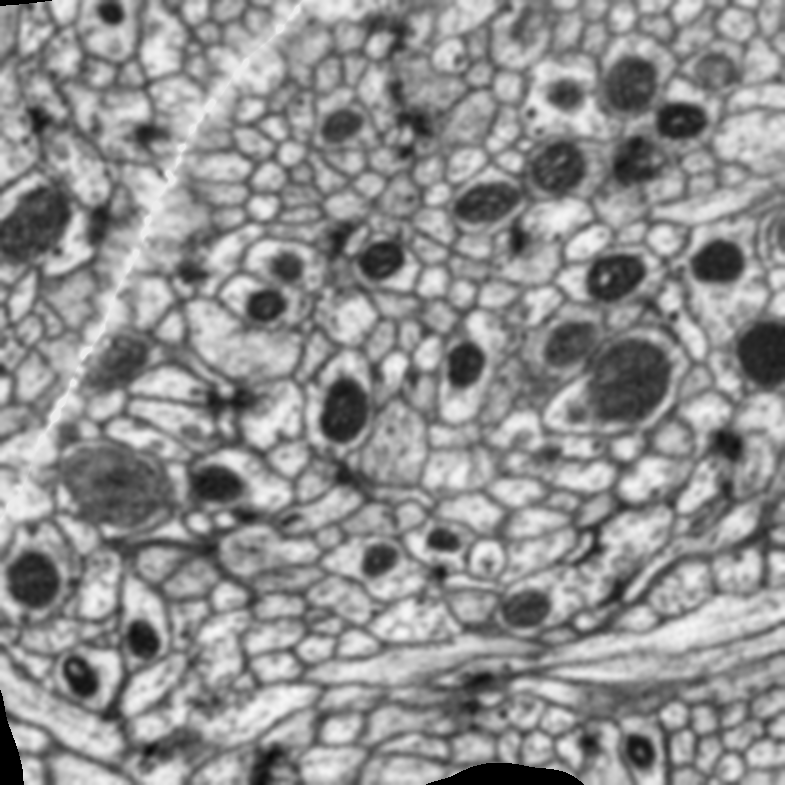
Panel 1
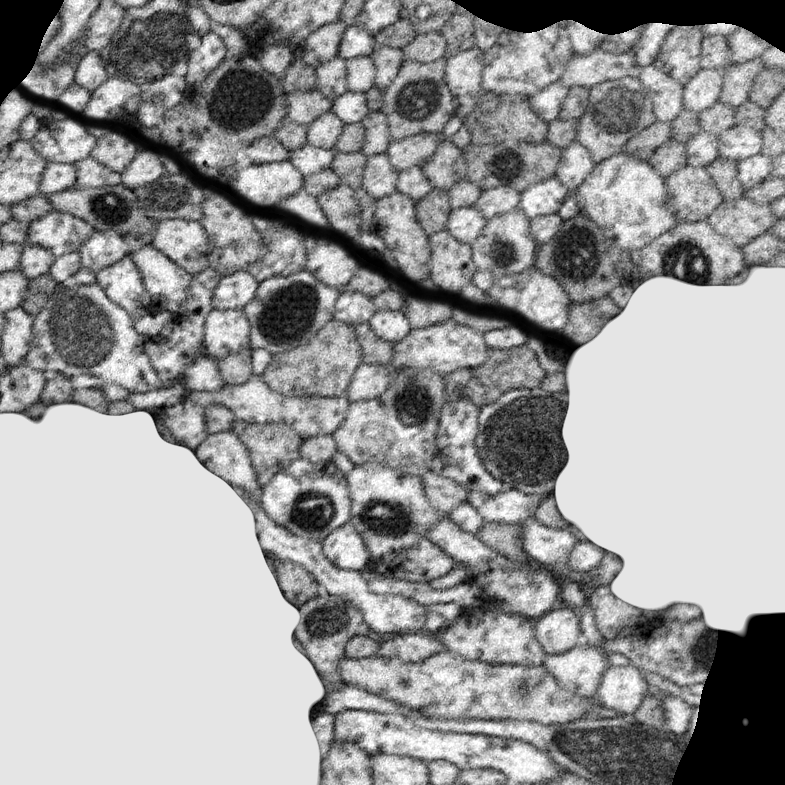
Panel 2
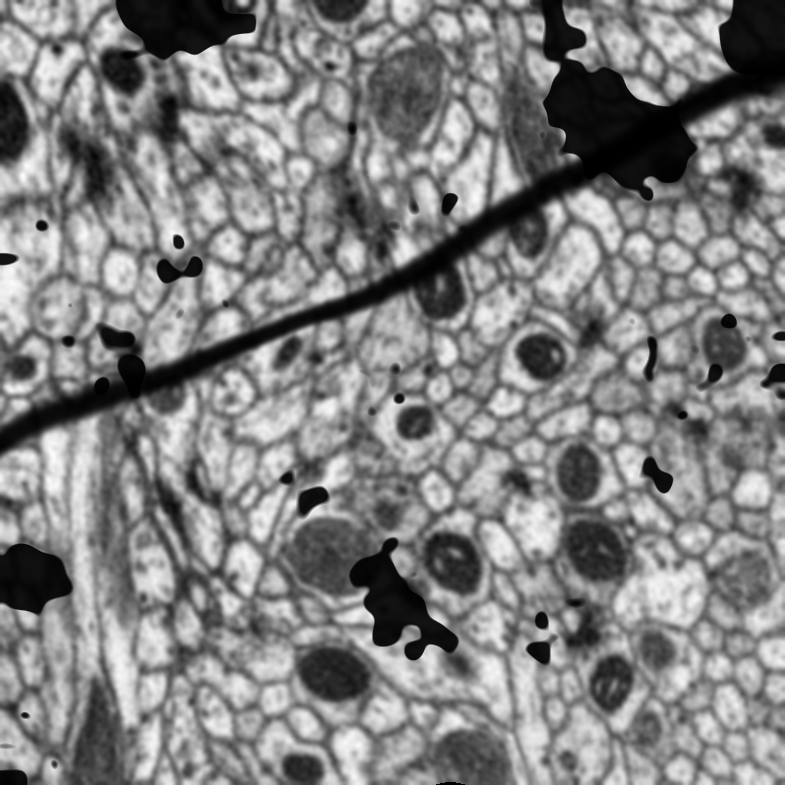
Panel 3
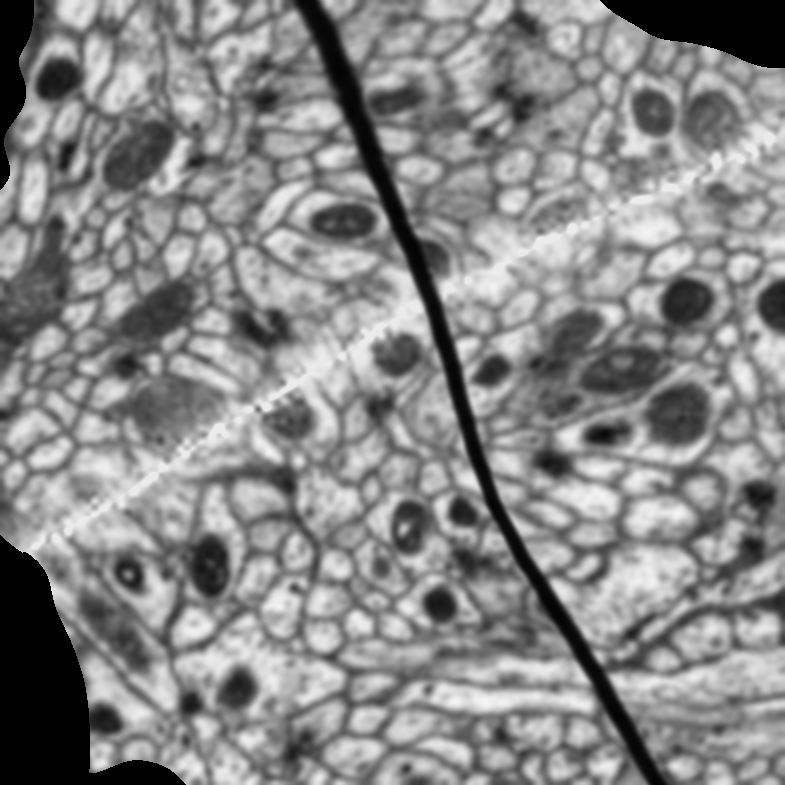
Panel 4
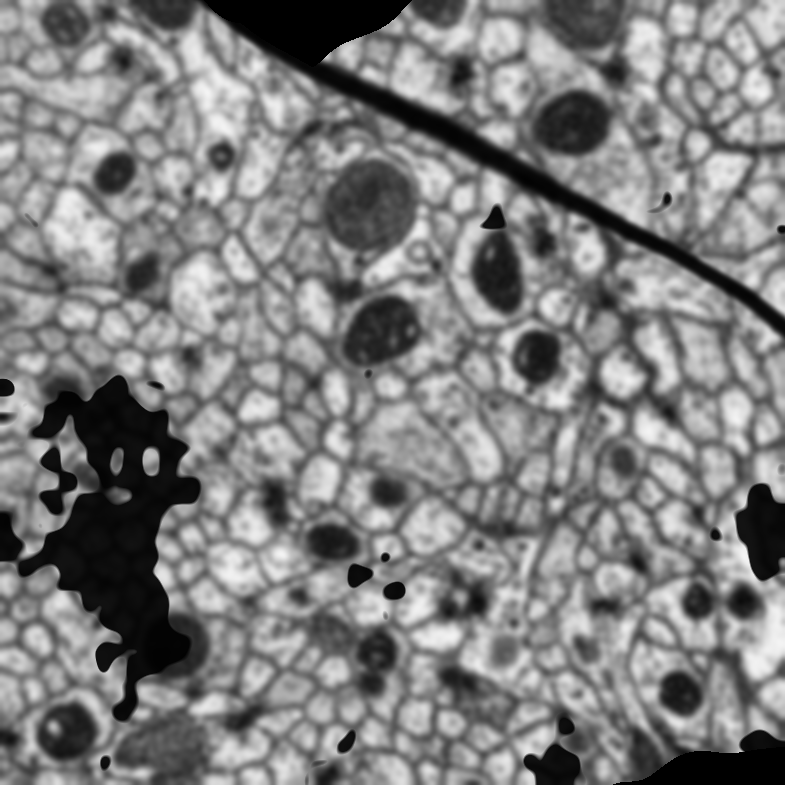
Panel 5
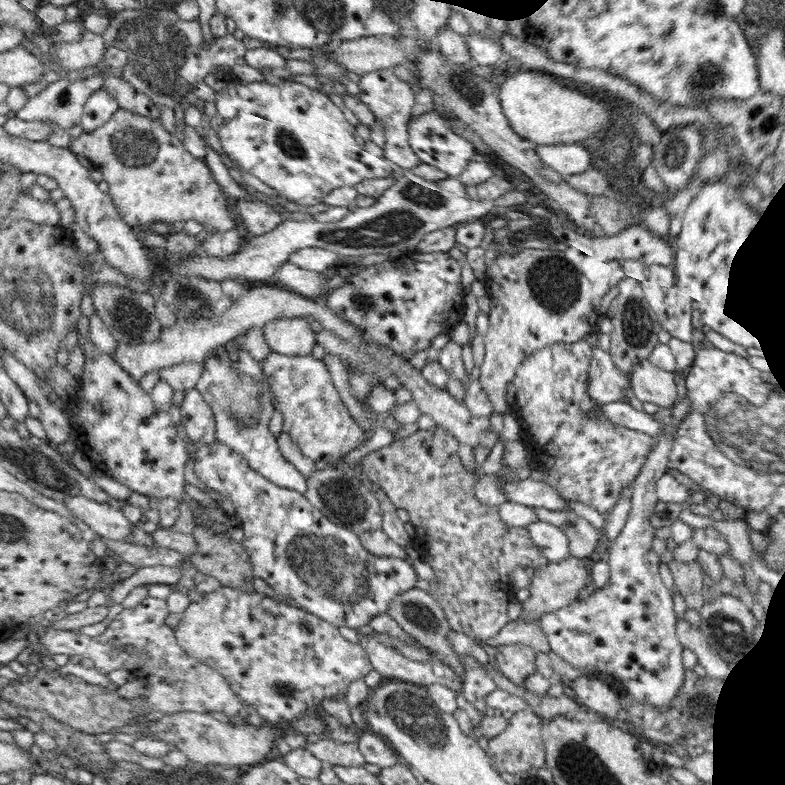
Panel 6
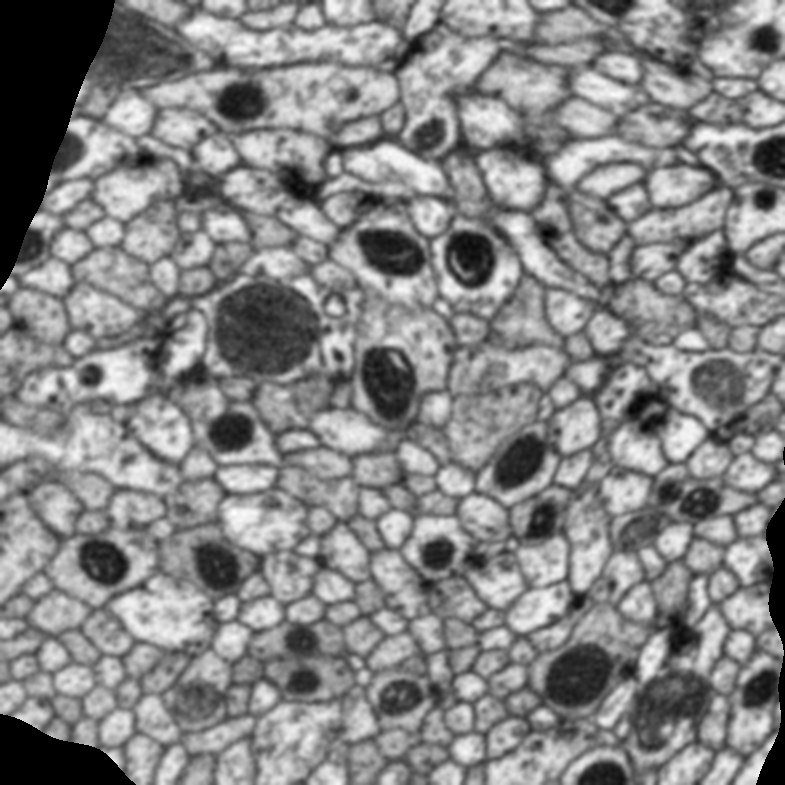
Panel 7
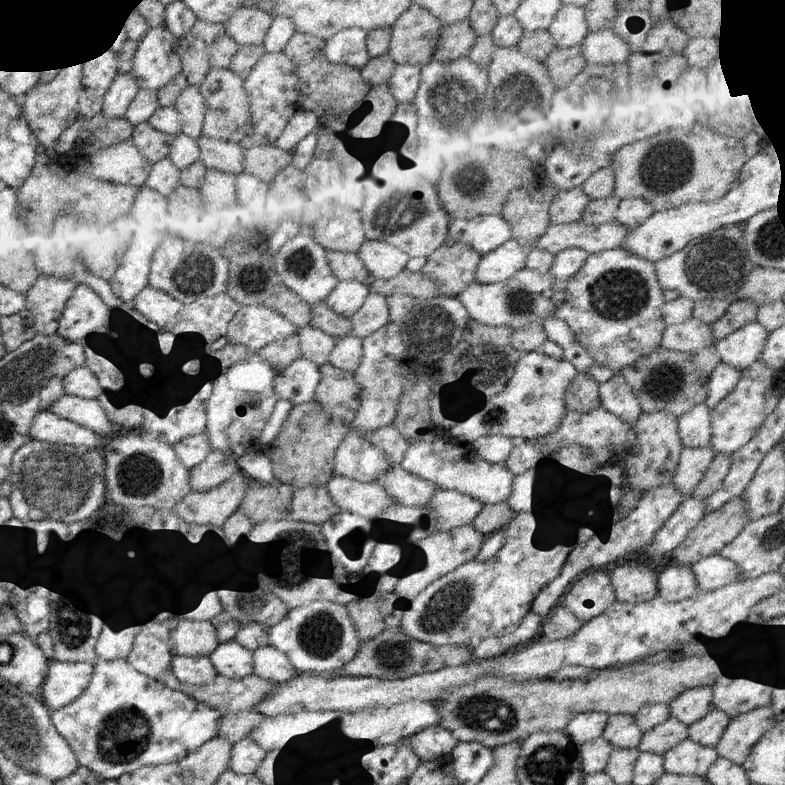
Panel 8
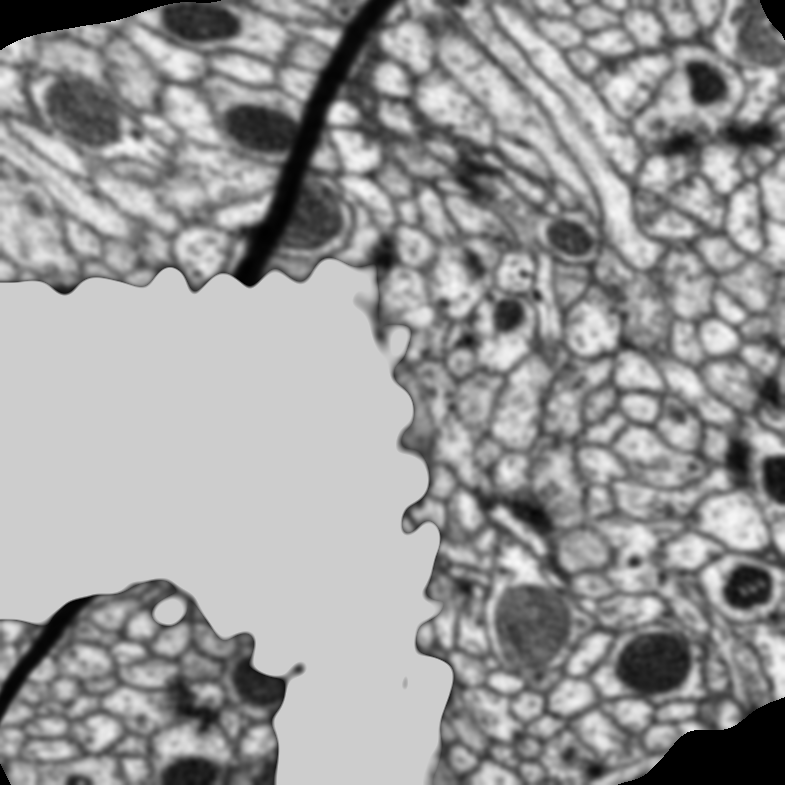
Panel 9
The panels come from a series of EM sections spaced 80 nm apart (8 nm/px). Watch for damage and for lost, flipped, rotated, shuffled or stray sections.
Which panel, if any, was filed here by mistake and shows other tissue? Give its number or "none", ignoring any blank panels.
6

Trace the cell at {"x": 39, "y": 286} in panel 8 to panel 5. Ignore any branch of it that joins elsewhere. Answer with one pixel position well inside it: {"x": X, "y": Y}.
{"x": 334, "y": 671}

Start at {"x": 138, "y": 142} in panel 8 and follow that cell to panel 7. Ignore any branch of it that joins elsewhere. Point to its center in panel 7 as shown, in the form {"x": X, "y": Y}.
{"x": 489, "y": 708}

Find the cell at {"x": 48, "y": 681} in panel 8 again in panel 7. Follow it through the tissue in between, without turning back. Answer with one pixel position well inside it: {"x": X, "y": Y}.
{"x": 758, "y": 210}

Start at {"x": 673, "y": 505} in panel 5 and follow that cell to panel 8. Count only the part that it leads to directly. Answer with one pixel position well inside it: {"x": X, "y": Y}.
{"x": 199, "y": 670}

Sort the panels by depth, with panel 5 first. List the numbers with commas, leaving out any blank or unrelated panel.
5, 7, 2, 9, 3, 1, 4, 8

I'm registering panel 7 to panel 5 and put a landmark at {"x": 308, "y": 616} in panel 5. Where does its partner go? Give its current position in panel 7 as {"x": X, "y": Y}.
{"x": 606, "y": 552}

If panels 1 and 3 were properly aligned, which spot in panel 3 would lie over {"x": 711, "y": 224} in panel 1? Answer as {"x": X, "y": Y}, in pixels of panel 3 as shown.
{"x": 504, "y": 673}

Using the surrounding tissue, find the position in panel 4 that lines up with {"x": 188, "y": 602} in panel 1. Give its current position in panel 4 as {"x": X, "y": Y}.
{"x": 265, "y": 548}

